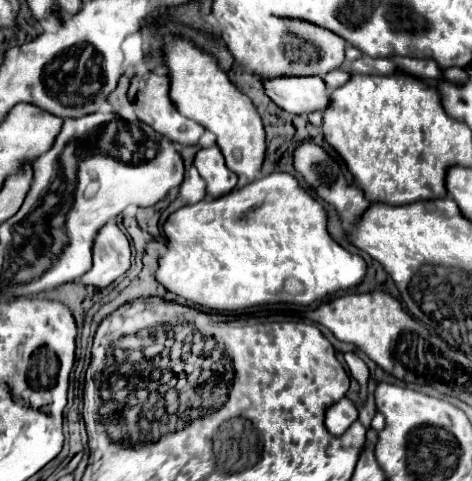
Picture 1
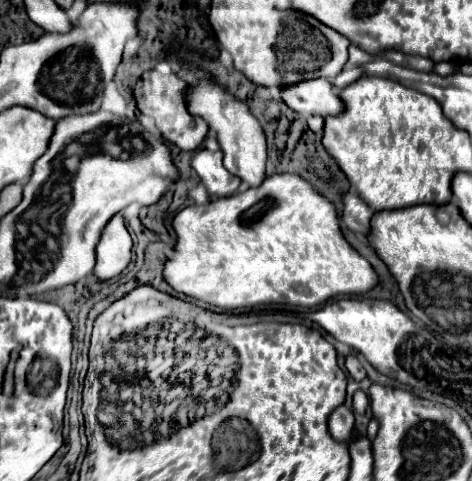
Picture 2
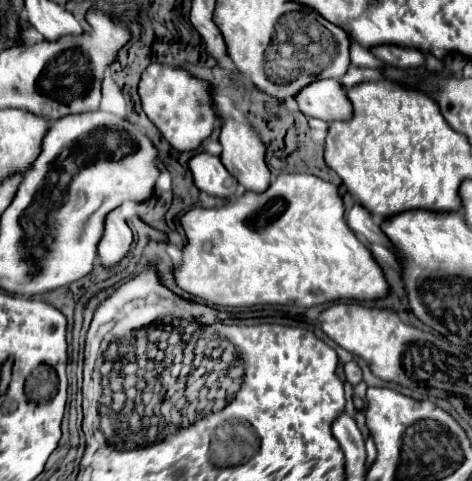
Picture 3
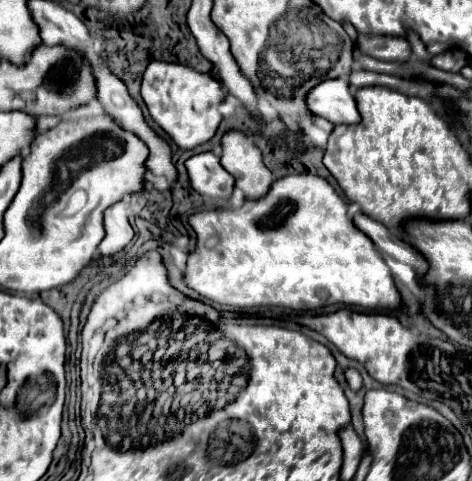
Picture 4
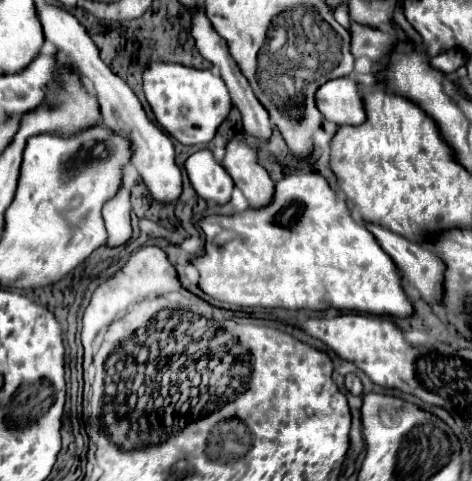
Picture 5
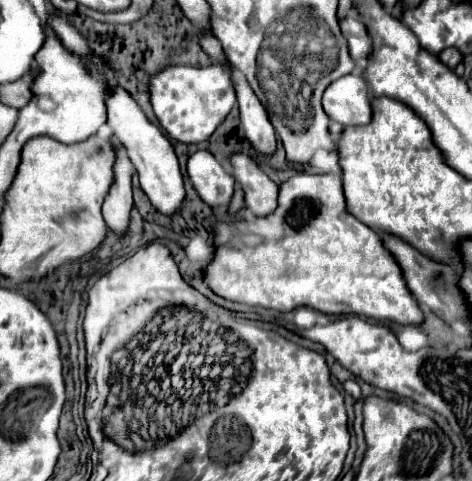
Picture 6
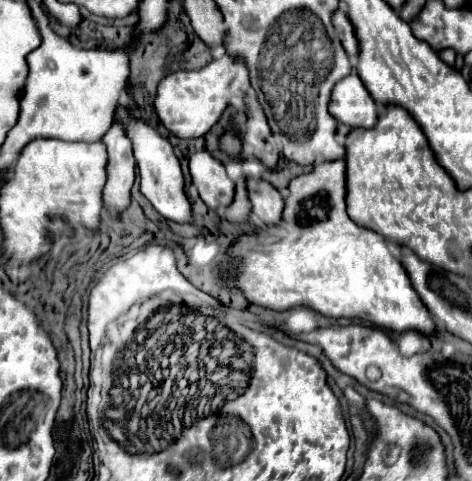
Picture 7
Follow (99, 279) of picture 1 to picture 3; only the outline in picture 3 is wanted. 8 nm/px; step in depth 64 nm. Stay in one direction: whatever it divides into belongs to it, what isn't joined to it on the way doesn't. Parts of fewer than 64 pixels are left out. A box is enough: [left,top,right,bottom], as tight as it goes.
[98,208,132,268]

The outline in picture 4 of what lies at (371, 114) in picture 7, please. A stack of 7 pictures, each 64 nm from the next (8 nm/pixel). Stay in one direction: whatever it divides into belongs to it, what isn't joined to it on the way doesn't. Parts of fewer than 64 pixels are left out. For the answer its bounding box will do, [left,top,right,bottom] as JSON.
[308,78,360,124]

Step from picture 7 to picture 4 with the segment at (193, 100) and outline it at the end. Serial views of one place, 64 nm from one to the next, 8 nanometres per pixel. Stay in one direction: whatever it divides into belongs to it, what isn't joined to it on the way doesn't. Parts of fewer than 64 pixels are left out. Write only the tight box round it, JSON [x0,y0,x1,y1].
[142,60,226,150]

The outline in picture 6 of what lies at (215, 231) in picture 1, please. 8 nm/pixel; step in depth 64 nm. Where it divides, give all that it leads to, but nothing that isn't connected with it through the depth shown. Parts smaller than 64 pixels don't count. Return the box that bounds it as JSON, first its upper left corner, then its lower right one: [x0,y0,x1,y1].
[204,174,424,326]

